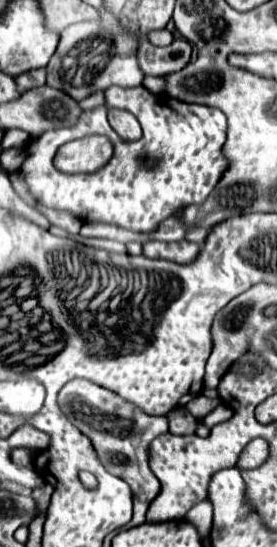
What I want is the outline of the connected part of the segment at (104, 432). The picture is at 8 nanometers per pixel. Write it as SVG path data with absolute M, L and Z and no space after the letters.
M73 379L63 387L59 393L59 405L63 413L69 415L73 425L77 425L93 441L105 469L109 469L109 473L121 477L131 485L135 511L127 527L145 523L149 503L161 491L161 483L157 481L155 473L149 467L149 445L155 437L167 433L167 419L141 413L141 409L125 405L125 401L121 401L121 397L117 397L115 393L109 393L107 389L101 389L99 385L93 385L91 381L85 379Z

